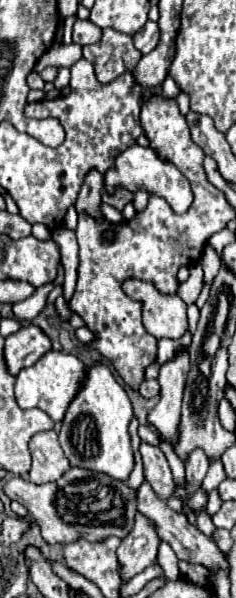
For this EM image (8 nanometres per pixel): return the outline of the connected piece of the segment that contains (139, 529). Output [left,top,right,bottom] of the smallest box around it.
[117,514,161,582]

